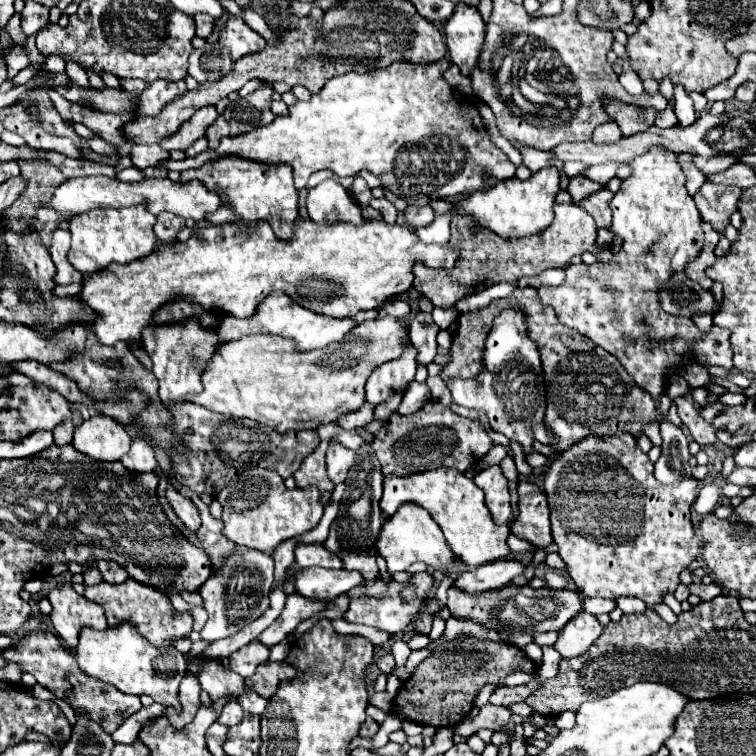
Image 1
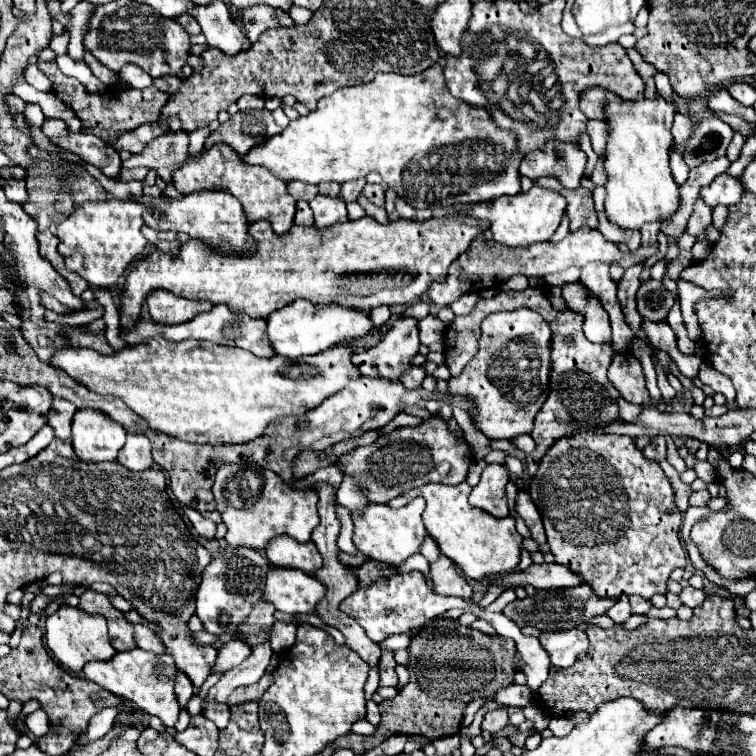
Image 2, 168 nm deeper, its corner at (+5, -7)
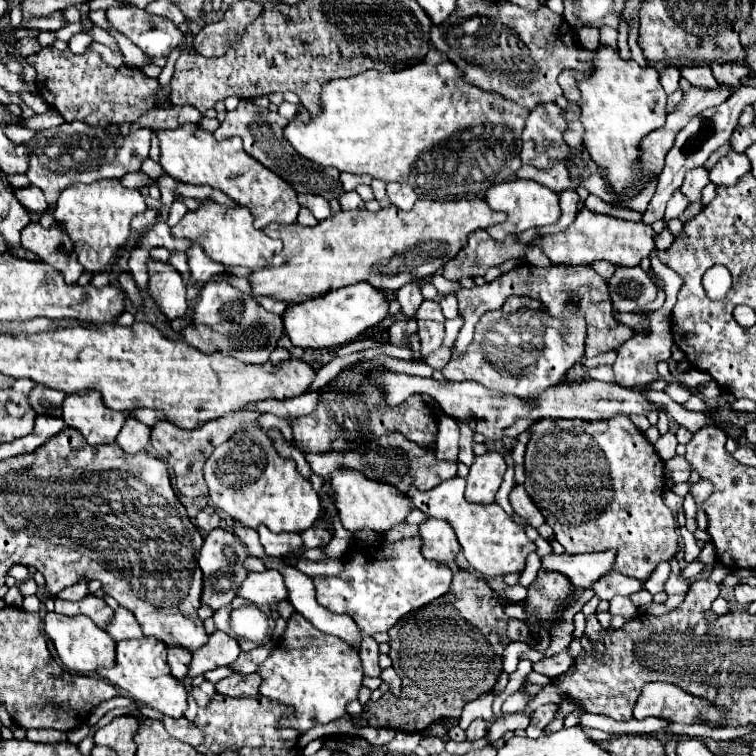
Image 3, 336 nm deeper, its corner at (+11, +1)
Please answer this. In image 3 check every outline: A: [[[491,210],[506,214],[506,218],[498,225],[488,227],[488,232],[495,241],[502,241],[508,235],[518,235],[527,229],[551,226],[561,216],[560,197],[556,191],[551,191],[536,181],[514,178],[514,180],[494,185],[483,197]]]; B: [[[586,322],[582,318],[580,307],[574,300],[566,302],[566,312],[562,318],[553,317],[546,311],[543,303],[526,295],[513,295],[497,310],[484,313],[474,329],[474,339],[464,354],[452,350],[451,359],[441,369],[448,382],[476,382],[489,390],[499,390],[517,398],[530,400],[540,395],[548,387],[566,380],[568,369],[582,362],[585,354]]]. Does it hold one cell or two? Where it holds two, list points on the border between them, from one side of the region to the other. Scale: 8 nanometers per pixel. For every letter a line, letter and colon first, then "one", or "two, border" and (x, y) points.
A: one
B: one

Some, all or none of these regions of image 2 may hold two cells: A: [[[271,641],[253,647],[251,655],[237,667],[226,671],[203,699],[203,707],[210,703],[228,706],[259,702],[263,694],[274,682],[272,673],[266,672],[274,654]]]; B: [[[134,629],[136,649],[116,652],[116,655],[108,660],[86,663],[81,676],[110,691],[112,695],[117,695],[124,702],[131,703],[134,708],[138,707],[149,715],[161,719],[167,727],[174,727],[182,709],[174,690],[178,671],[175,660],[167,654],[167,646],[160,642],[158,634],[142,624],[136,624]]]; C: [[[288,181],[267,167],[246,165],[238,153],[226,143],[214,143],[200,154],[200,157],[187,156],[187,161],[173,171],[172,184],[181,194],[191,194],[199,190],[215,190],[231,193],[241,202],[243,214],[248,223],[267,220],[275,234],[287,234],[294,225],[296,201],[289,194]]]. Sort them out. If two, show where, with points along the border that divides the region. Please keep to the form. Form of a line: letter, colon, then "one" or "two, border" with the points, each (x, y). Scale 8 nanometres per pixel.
A: two, border (266, 672), (256, 682), (239, 686), (227, 698), (227, 703)
B: two, border (136, 648), (151, 650), (166, 654)
C: one

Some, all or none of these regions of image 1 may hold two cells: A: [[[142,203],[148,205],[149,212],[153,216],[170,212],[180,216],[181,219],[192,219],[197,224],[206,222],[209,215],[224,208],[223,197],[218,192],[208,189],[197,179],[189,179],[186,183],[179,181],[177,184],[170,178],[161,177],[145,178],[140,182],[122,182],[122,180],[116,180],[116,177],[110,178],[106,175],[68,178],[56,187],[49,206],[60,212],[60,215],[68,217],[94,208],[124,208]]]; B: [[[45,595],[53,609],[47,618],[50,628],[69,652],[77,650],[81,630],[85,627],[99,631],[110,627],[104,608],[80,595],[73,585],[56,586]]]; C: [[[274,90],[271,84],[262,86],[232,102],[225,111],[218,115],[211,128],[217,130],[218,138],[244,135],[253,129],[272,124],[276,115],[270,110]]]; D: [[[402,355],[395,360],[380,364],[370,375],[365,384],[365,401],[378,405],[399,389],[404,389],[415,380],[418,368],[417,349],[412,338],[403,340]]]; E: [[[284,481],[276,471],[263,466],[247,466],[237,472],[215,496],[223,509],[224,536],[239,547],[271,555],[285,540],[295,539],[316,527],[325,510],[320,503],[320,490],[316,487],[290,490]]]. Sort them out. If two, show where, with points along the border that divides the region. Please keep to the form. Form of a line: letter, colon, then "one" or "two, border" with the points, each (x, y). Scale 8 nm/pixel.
A: one
B: one
C: one
D: one
E: one

